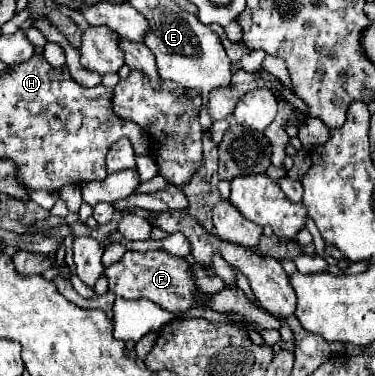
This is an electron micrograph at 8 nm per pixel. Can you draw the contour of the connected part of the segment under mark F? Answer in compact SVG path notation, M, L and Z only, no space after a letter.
M127 250L125 256L105 270L105 278L109 282L109 290L115 292L119 298L127 300L151 300L161 308L169 310L171 314L181 314L191 306L199 306L195 294L201 294L193 282L193 274L189 264L183 258L175 258L165 250L155 252L131 252Z

